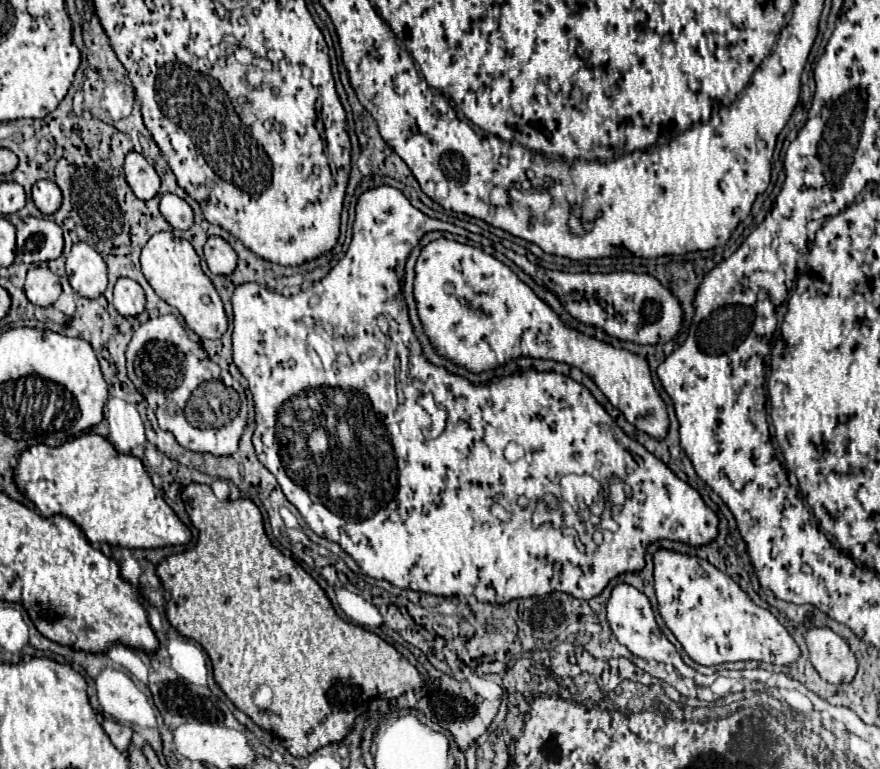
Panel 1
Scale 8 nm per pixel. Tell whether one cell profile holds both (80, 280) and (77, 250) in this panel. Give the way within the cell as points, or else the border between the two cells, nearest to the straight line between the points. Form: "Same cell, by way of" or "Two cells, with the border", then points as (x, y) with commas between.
Same cell, by way of (83, 265)

